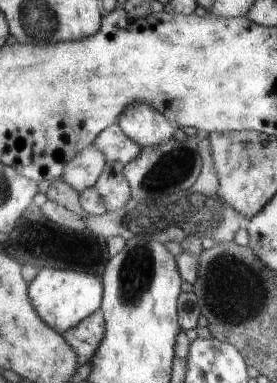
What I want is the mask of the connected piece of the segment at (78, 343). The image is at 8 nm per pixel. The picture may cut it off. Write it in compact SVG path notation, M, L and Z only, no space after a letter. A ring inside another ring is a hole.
M99 310L86 316L75 328L70 328L69 331L64 332L62 335L78 352L78 364L82 365L93 358L94 352L97 350L104 334L105 321L102 312Z

